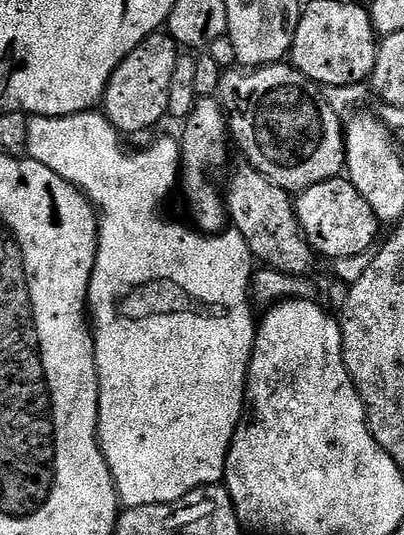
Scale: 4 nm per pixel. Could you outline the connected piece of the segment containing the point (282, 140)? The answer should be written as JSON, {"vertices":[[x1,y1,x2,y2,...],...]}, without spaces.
{"vertices":[[287,62,239,71,243,72,224,71,217,99,226,115,230,135,247,155,246,163,292,194,340,177,346,163,345,134,341,117,329,106,324,89]]}

